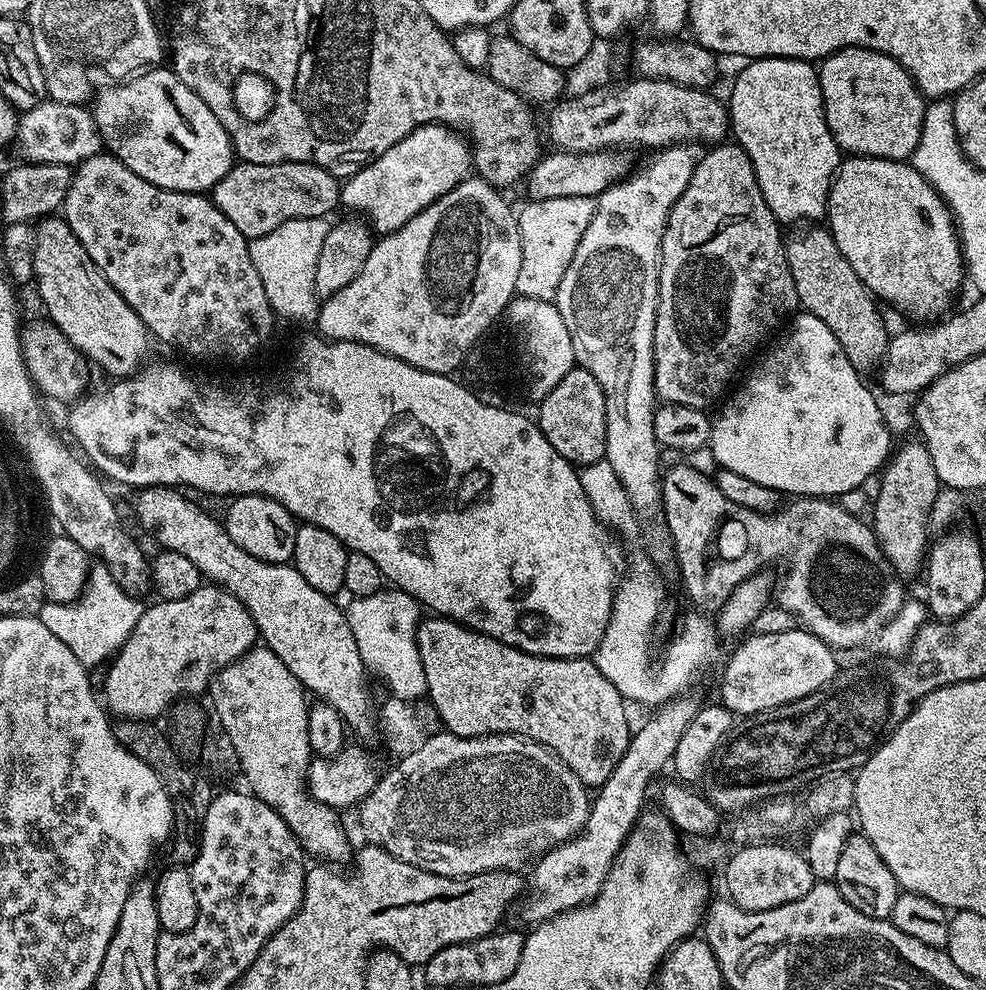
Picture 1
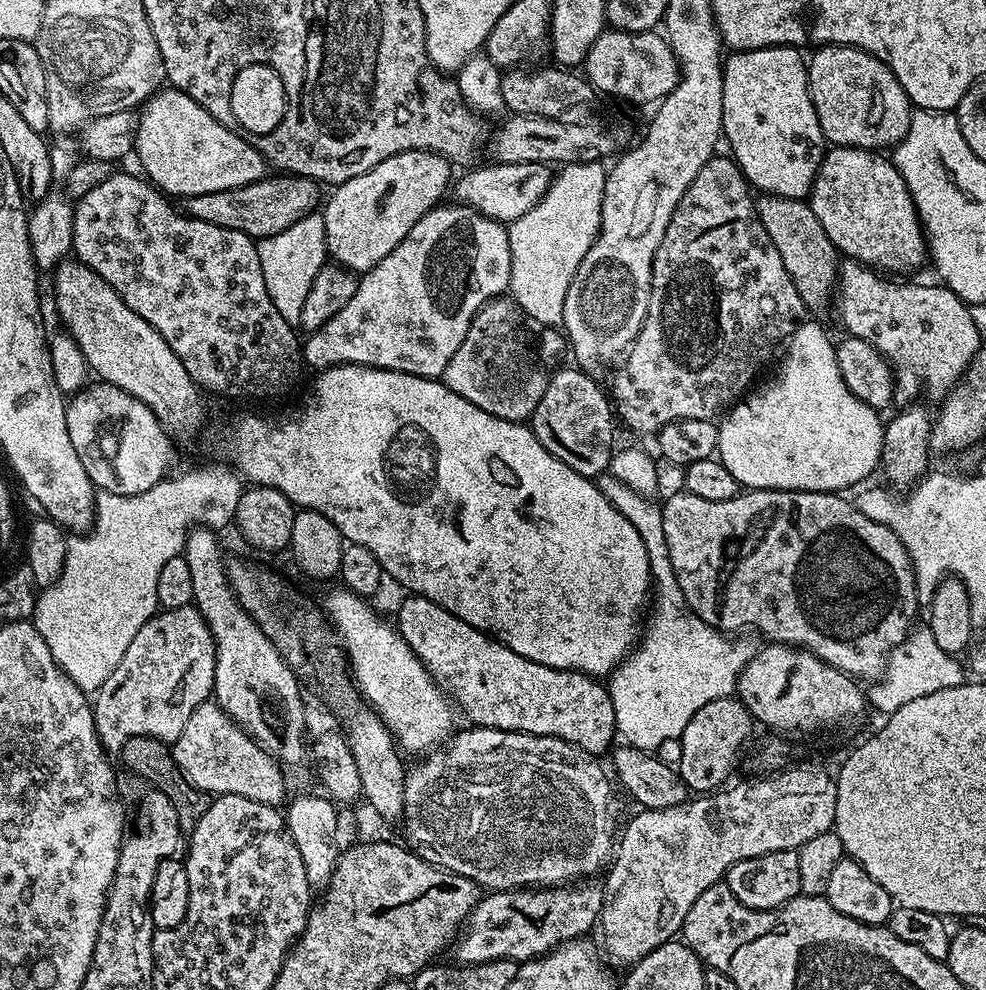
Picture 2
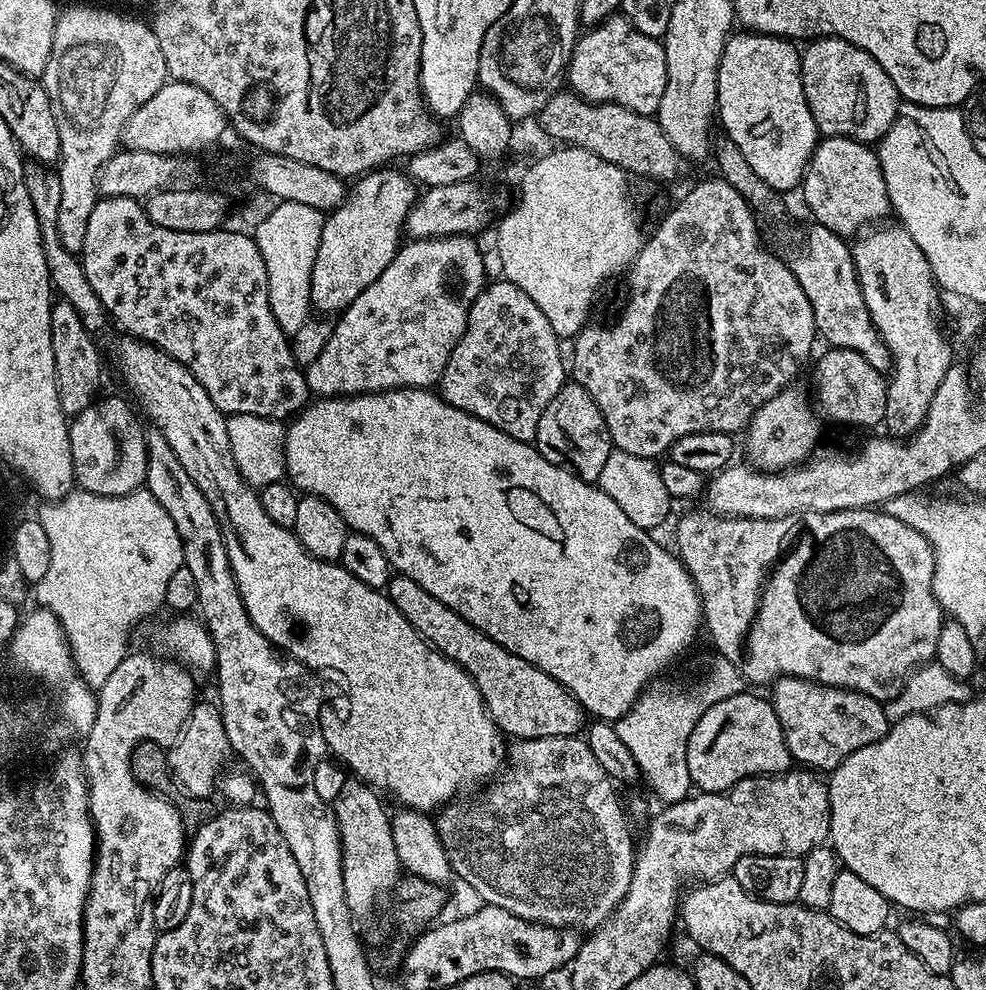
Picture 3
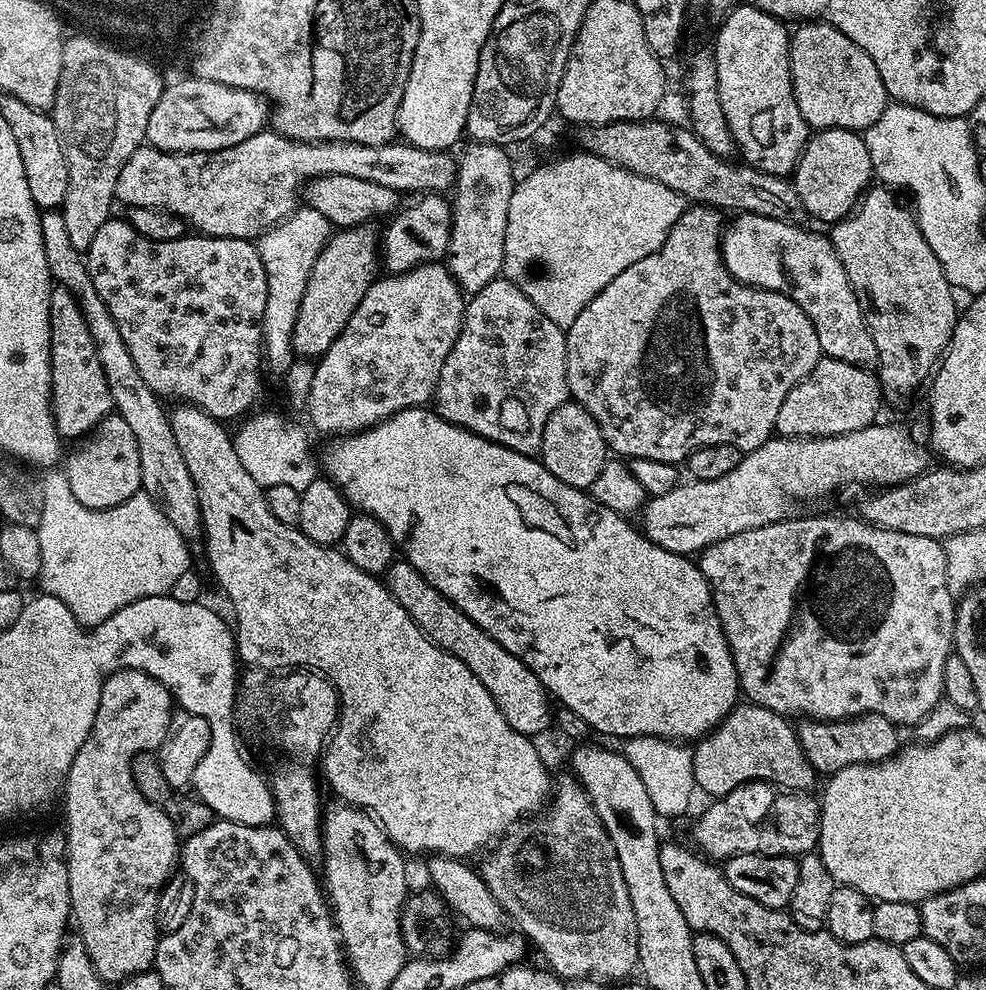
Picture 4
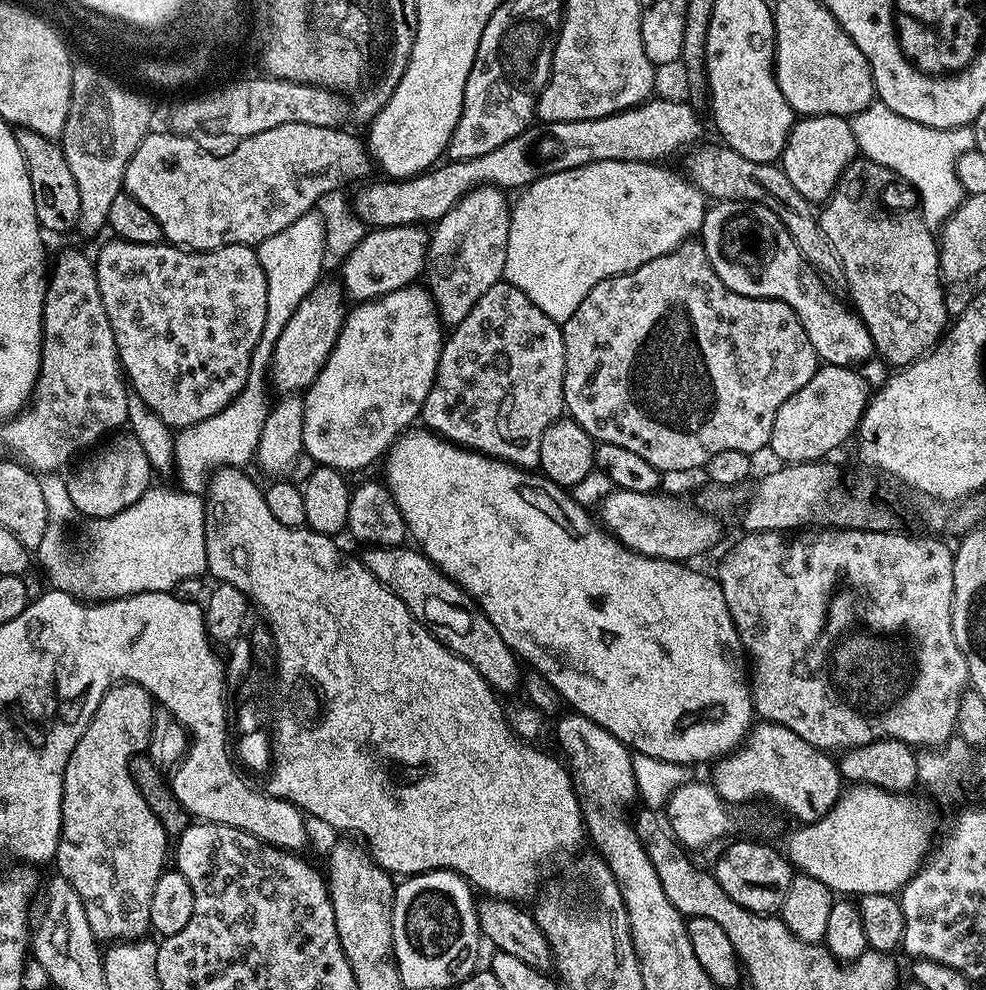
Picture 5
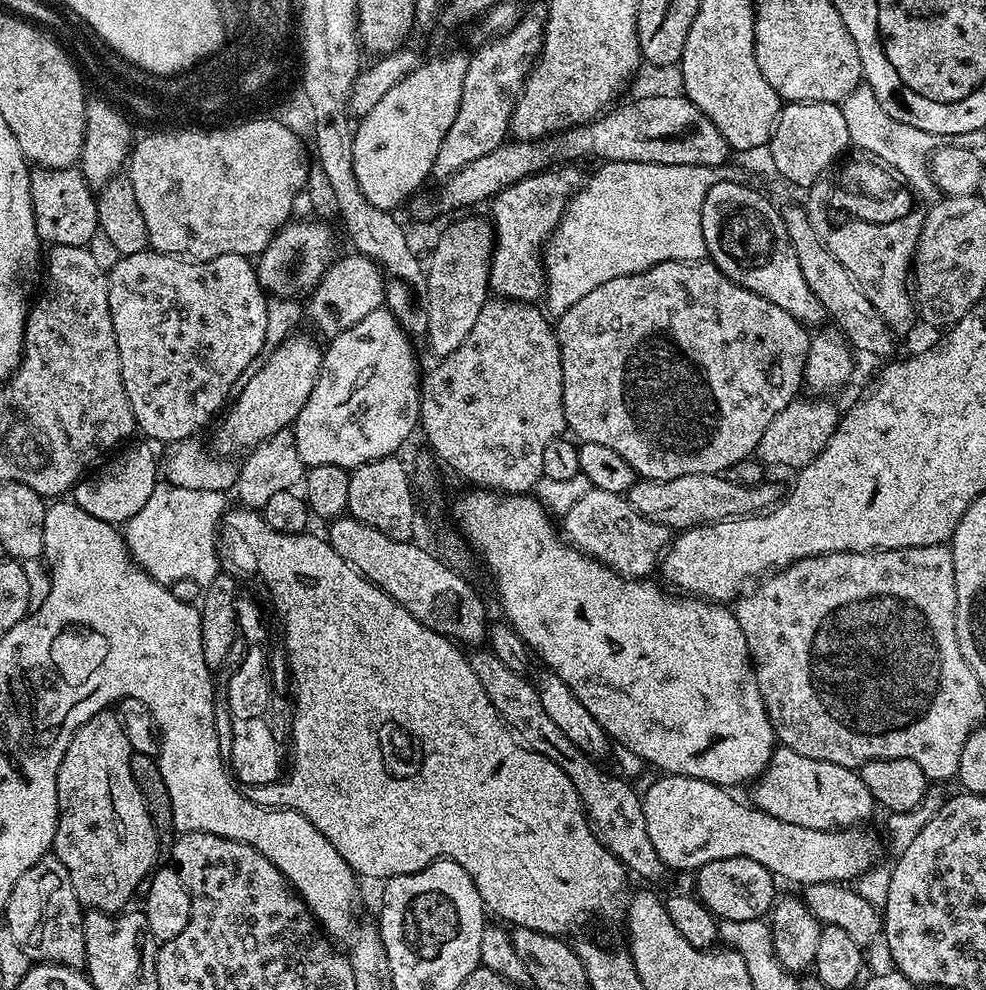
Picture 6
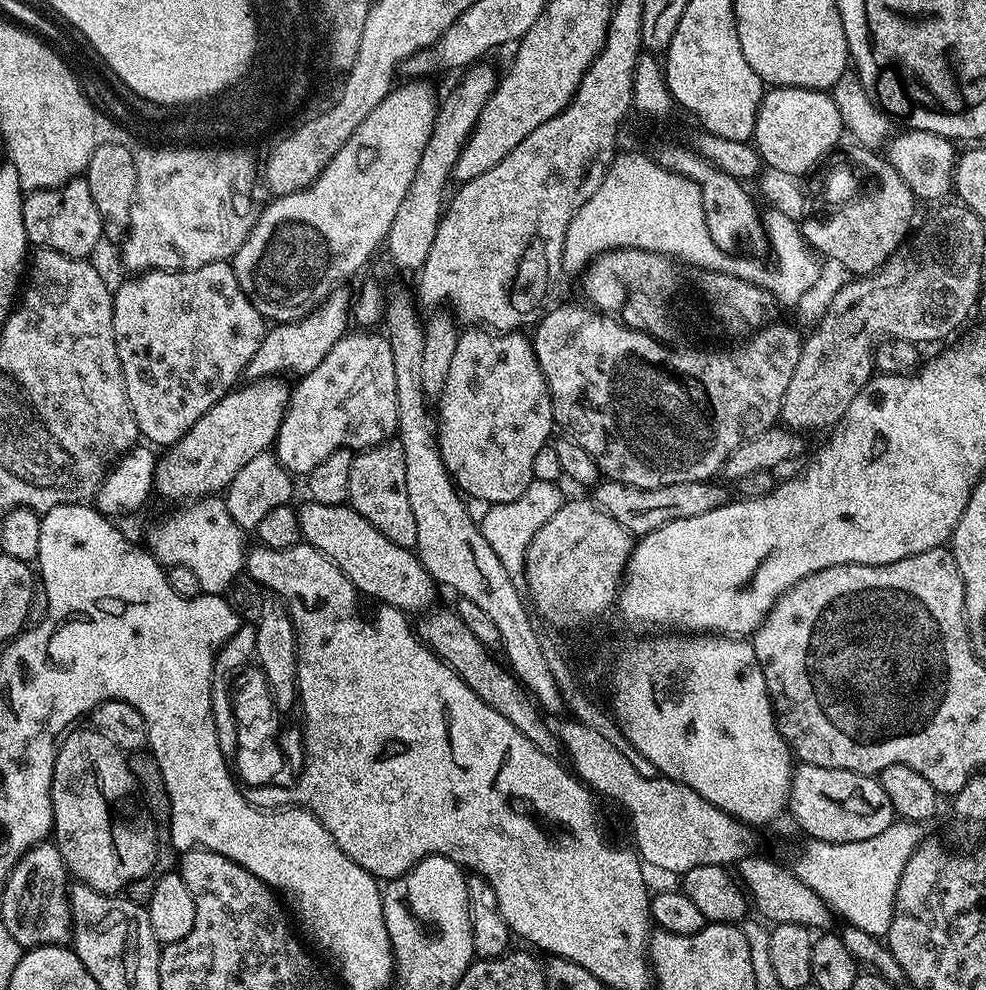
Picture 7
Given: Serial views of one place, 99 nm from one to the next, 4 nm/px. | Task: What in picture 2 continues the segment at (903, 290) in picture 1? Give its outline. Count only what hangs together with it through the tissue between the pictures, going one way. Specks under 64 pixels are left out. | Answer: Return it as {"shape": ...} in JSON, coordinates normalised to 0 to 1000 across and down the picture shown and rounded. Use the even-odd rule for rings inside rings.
{"shape":[[[841,148],[828,173],[822,205],[830,224],[834,224],[834,232],[838,232],[842,244],[846,244],[849,256],[885,273],[902,271],[905,275],[917,275],[939,263],[939,239],[915,176],[911,176],[908,165],[897,158],[900,157],[878,149]]]}

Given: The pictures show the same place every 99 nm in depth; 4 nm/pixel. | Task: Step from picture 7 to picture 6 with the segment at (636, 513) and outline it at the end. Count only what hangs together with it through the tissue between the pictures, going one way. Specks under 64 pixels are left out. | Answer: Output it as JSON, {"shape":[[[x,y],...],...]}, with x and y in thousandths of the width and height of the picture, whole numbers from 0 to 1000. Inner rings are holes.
{"shape":[[[696,479],[678,485],[646,484],[635,499],[639,511],[649,521],[683,535],[704,533],[720,529],[724,525],[740,525],[744,521],[766,521],[778,517],[791,508],[793,493],[787,489],[772,487],[765,491],[748,491],[734,479]]]}

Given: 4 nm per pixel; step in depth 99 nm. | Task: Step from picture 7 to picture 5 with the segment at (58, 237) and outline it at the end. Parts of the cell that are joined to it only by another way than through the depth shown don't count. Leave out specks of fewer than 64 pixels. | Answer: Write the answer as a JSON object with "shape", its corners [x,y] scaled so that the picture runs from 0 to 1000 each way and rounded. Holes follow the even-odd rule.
{"shape":[[[25,129],[16,133],[16,142],[30,176],[30,188],[34,192],[34,216],[42,231],[46,235],[74,233],[81,215],[79,184],[75,184],[75,176],[71,176],[71,164],[67,164],[64,148],[56,140]]]}

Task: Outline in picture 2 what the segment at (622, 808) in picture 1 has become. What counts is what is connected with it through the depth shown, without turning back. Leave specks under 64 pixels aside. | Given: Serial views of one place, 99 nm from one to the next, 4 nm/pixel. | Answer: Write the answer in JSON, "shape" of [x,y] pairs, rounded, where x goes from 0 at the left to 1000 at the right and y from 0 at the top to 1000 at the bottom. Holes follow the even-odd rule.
{"shape":[[[604,891],[540,900],[496,900],[483,910],[483,918],[475,926],[469,944],[461,951],[460,959],[467,969],[463,971],[473,975],[502,970],[544,970],[575,949],[595,946],[596,940],[605,936],[609,921],[614,915],[612,896],[600,892]]]}

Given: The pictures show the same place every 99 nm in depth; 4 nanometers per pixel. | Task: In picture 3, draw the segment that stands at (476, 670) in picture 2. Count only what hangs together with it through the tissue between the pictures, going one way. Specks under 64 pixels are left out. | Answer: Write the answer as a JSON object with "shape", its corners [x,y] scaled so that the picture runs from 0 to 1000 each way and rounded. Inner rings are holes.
{"shape":[[[399,581],[391,600],[433,651],[475,678],[489,701],[497,725],[512,744],[541,747],[551,743],[582,743],[593,734],[592,716],[570,691],[546,677],[546,673],[525,665],[525,661],[517,661],[517,657],[505,653],[505,648],[489,640],[489,636],[473,628],[456,612],[444,608],[440,600],[432,600],[420,584]]]}

